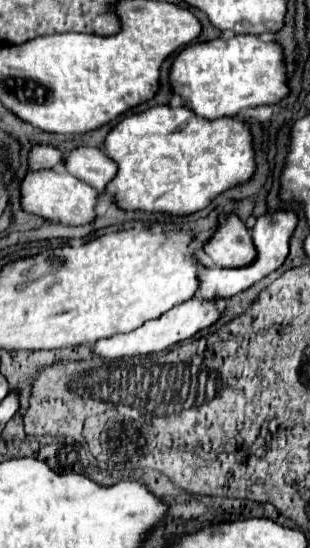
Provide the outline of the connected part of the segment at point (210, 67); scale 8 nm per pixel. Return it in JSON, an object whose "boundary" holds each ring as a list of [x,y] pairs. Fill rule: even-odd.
{"boundary":[[[252,34],[230,40],[216,38],[184,48],[172,64],[170,80],[174,92],[186,98],[184,104],[210,120],[234,116],[244,108],[278,104],[290,94],[284,48],[278,42],[264,42]]]}

